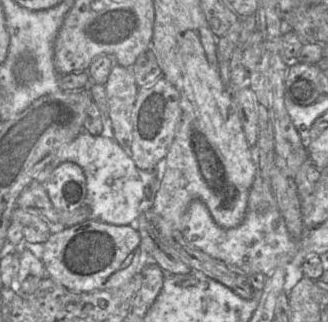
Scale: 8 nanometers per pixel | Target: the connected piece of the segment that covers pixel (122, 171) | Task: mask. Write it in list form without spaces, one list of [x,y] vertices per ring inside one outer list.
[[[83,130],[71,142],[63,145],[49,164],[56,168],[65,161],[78,164],[86,176],[86,204],[90,207],[90,218],[114,225],[129,225],[138,219],[149,202],[149,190],[144,186],[135,162],[130,153],[125,151],[113,137],[103,134],[92,135]]]

